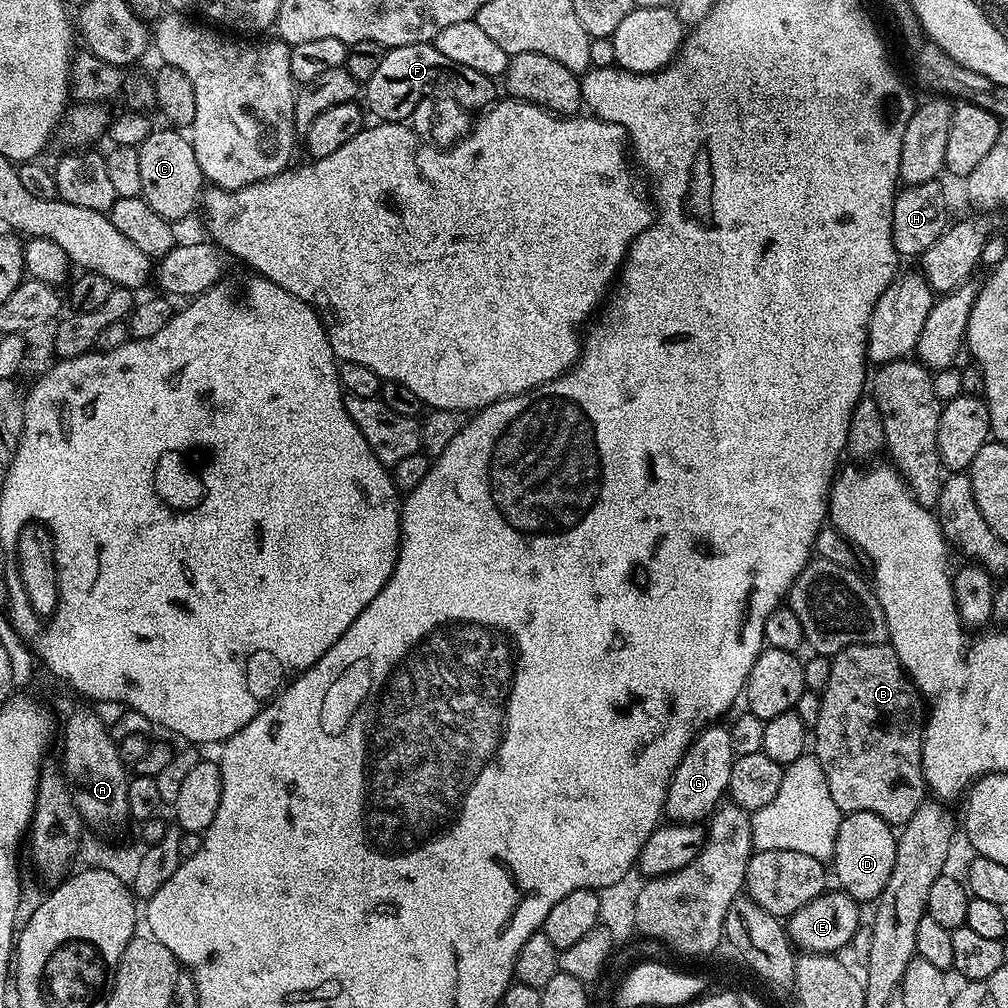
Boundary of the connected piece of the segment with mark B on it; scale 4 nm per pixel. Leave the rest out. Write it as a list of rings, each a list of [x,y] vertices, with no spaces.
[[[889,643],[855,644],[844,647],[843,650],[835,654],[831,661],[830,679],[821,693],[818,722],[814,729],[812,744],[814,754],[822,766],[822,774],[826,774],[826,786],[830,786],[830,798],[834,798],[834,802],[838,802],[841,813],[869,812],[870,814],[878,814],[878,818],[882,818],[888,824],[903,826],[907,824],[908,819],[916,813],[918,806],[926,799],[926,785],[922,774],[922,742],[924,741],[922,729],[926,719],[926,708],[922,703],[922,697],[916,691],[916,685],[909,680],[907,672],[900,664],[900,659]]]

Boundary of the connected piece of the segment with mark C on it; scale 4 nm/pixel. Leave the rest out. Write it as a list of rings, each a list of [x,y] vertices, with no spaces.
[[[174,128],[153,129],[137,148],[140,167],[140,196],[155,213],[167,220],[178,222],[186,217],[199,203],[204,190],[201,167],[194,155],[189,137],[184,137]]]

